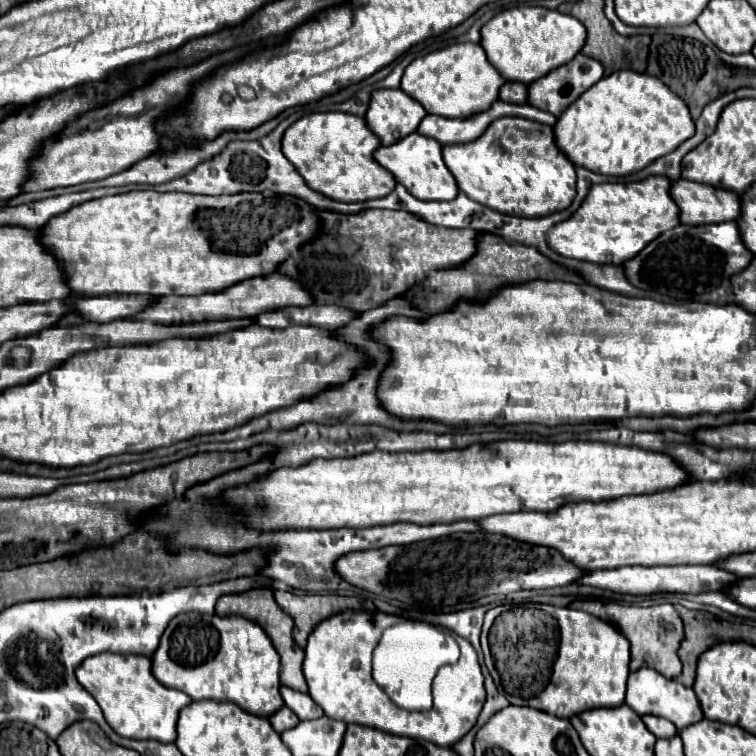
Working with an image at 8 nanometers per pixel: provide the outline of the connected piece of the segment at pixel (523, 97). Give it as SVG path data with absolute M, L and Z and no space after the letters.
M505 82L501 86L499 98L511 104L525 104L527 102L527 86L521 82Z

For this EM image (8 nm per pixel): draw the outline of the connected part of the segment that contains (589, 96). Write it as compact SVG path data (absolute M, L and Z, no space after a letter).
M633 70L601 78L571 108L573 114L565 116L563 112L553 126L555 144L575 166L585 166L597 174L623 176L637 172L695 134L685 102L657 78Z

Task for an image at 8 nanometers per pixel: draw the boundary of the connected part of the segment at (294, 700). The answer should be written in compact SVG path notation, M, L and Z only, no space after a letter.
M281 686L281 698L299 716L299 720L317 720L323 716L323 710L313 702L309 694L295 692L287 686Z

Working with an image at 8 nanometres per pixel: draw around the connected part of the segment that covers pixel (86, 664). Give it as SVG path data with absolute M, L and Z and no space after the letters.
M113 652L97 654L83 660L75 670L75 676L79 684L97 700L109 726L125 738L173 742L177 736L175 724L179 710L191 704L191 698L185 692L165 688L155 680L151 674L151 660L147 656Z

